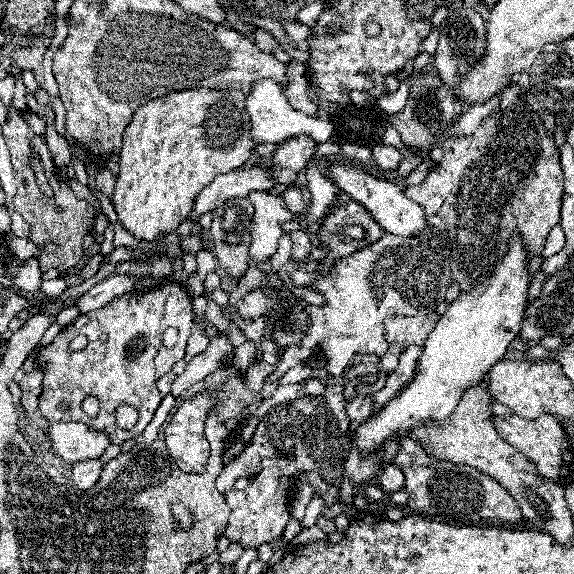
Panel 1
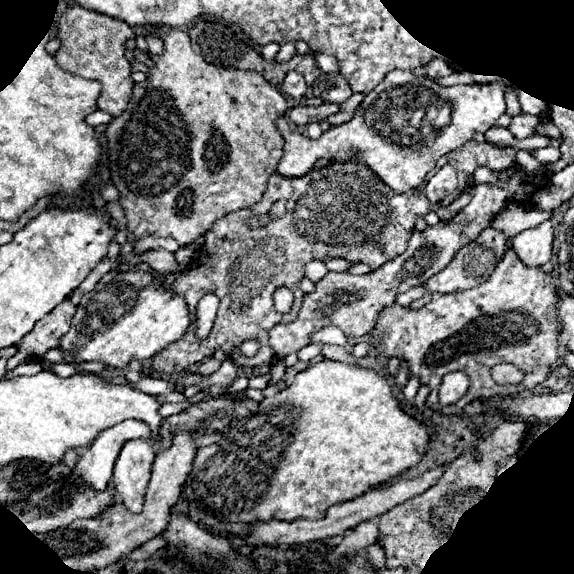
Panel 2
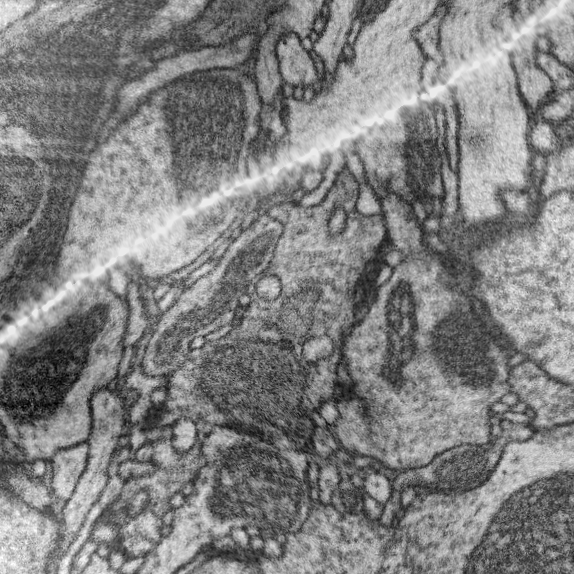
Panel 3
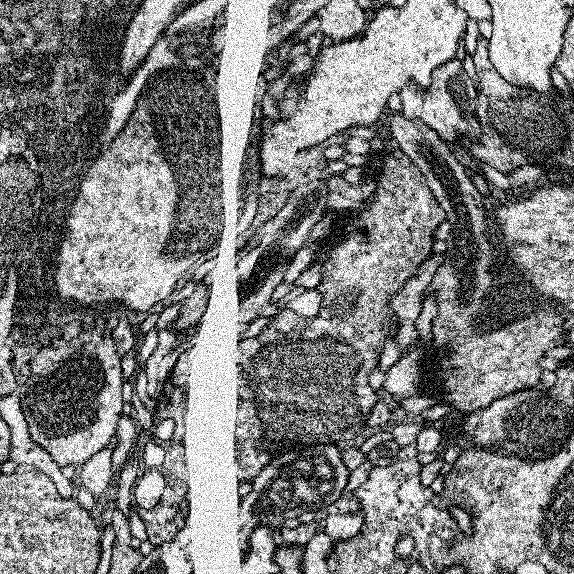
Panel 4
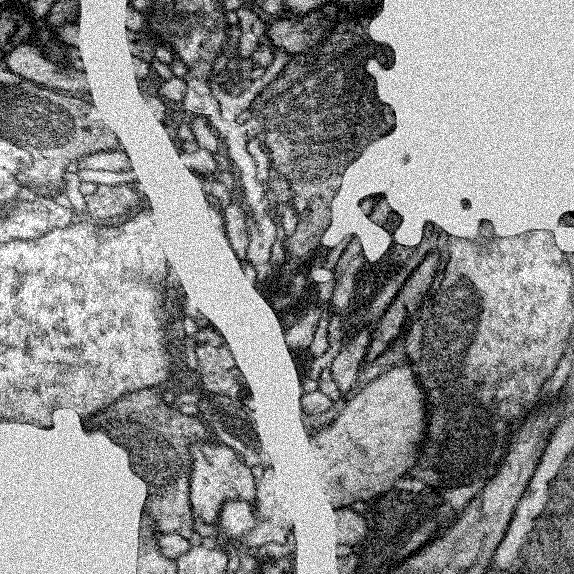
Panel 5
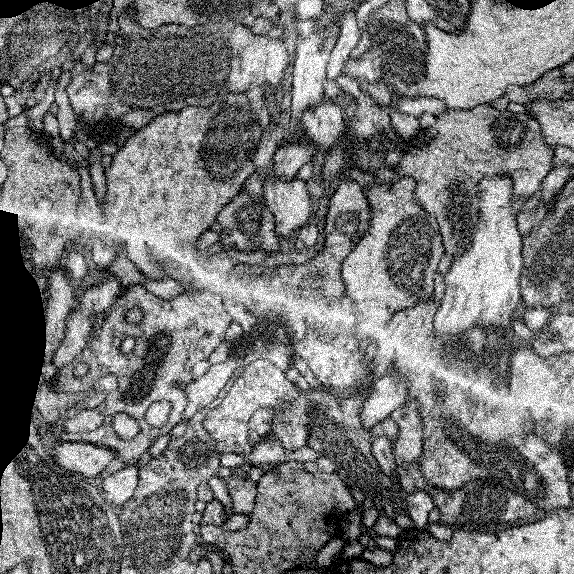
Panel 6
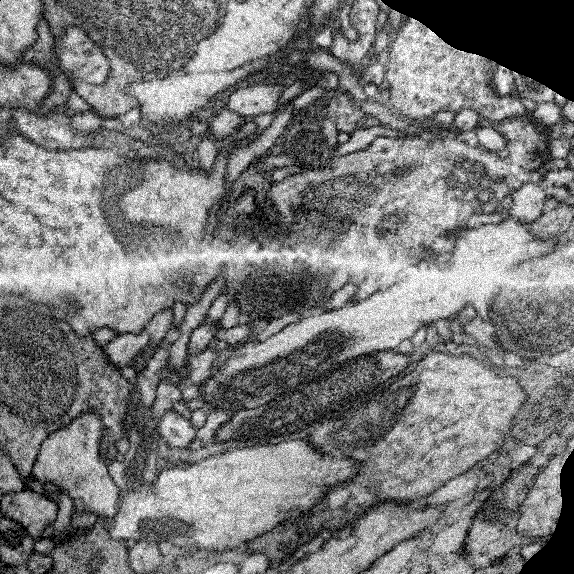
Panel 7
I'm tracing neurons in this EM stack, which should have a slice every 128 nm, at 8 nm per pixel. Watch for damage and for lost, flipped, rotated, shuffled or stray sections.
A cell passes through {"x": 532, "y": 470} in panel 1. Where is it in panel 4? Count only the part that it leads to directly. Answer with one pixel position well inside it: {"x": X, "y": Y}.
{"x": 486, "y": 363}

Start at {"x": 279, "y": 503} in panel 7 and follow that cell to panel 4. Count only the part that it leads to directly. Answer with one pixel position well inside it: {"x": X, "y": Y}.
{"x": 346, "y": 91}

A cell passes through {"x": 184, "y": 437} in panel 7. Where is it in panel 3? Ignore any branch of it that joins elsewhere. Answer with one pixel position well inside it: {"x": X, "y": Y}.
{"x": 312, "y": 179}

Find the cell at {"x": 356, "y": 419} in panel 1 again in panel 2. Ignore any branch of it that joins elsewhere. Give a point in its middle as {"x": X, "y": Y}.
{"x": 299, "y": 114}

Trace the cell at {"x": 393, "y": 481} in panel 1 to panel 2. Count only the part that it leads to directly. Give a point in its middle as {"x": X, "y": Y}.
{"x": 293, "y": 85}

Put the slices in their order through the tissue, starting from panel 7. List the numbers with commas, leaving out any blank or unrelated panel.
7, 5, 4, 3, 2, 6, 1

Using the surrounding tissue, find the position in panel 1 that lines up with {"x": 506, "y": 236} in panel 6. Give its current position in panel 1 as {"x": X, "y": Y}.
{"x": 522, "y": 261}

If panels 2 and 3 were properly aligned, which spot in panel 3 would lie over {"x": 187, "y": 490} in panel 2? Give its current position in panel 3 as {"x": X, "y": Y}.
{"x": 249, "y": 83}

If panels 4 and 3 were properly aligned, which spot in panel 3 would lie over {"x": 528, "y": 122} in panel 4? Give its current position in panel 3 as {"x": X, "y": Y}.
{"x": 480, "y": 133}

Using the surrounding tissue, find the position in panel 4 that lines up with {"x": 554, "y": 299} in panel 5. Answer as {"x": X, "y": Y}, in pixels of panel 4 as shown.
{"x": 71, "y": 246}

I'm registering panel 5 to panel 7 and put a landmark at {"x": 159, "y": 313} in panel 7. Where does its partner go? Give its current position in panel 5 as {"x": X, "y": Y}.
{"x": 185, "y": 343}

